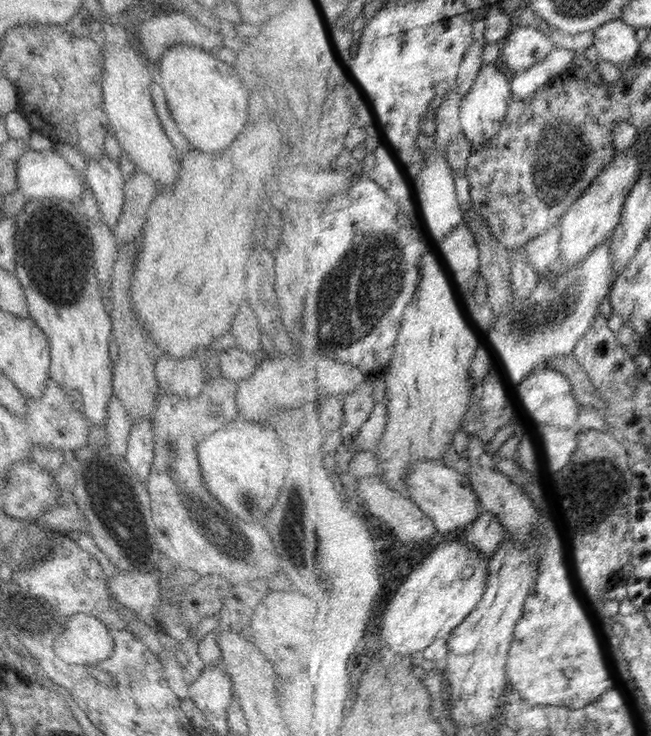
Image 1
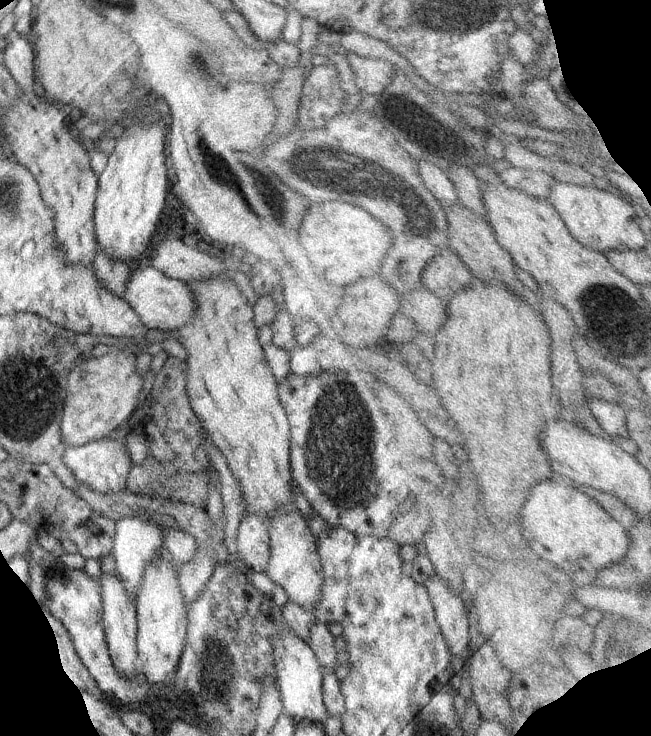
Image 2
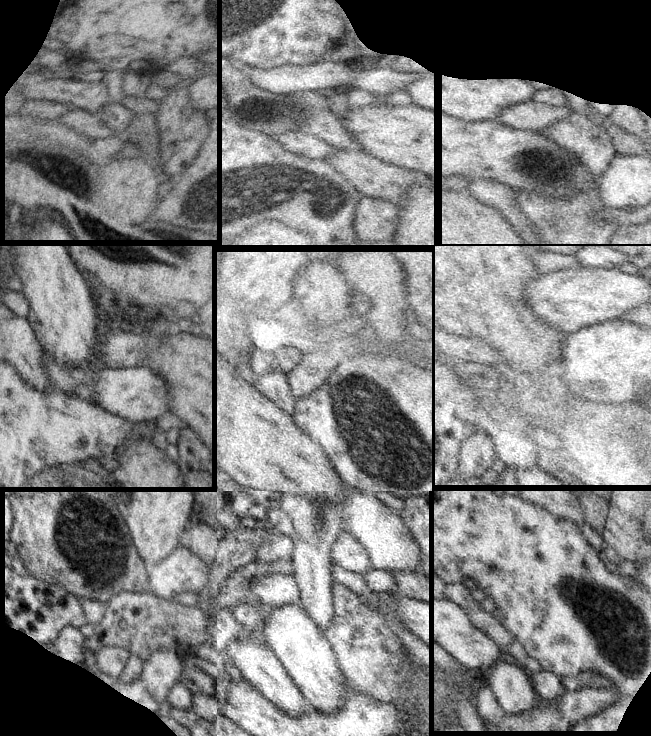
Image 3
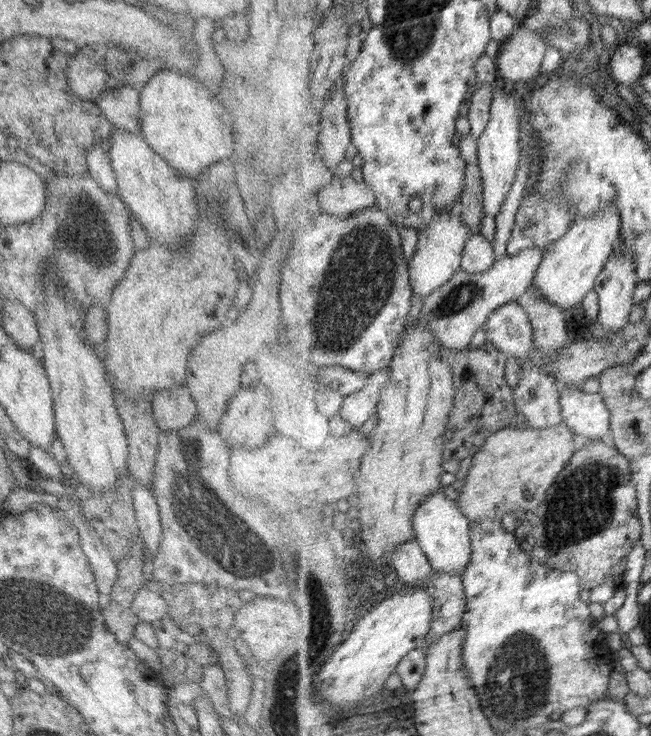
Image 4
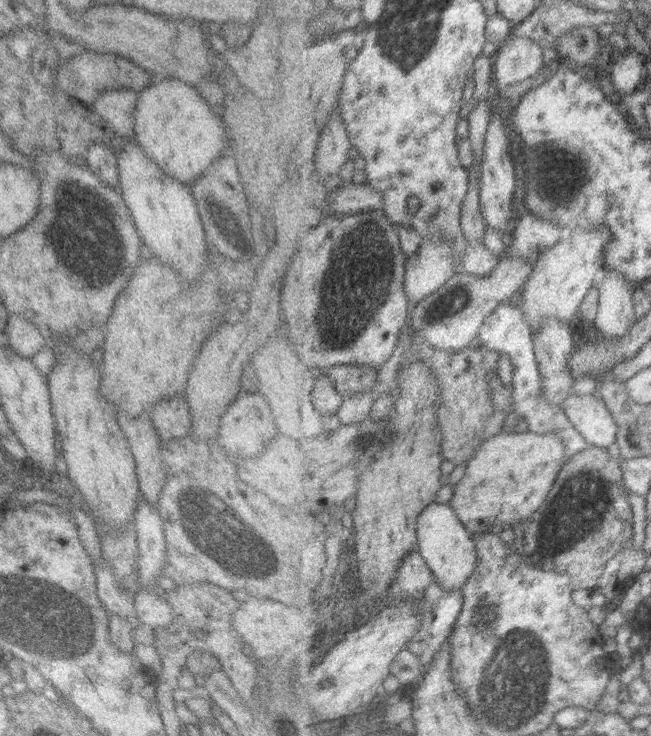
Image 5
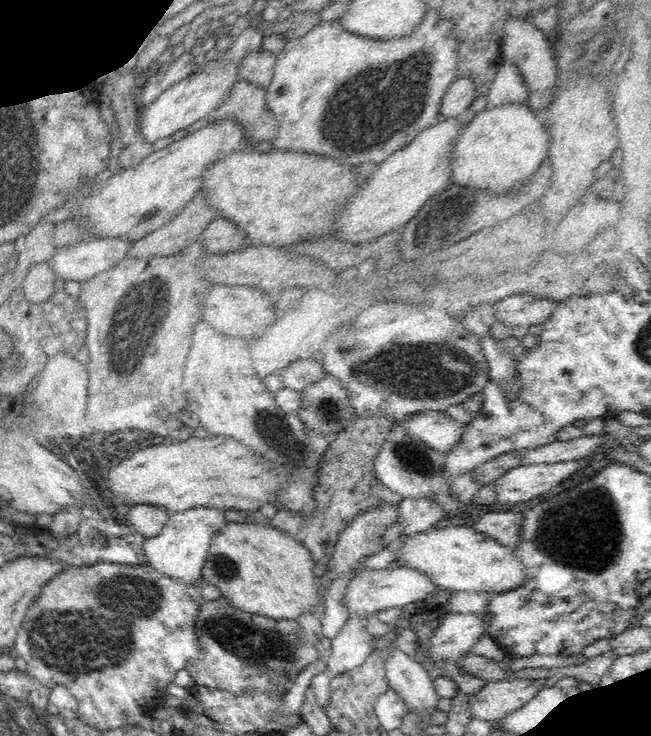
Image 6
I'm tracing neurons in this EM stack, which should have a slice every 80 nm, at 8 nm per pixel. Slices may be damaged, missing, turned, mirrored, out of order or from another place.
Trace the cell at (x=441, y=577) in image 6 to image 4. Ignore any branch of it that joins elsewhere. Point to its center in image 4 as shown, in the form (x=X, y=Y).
(x=572, y=266)

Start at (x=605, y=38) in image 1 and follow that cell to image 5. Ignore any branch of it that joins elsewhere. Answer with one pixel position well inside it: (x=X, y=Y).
(x=628, y=74)

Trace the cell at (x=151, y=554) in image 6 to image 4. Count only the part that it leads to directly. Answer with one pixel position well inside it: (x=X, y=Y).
(x=446, y=534)

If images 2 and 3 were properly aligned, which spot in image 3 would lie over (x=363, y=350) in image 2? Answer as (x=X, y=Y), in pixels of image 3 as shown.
(x=346, y=339)

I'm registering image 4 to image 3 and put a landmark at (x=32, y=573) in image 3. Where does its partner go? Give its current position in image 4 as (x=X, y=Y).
(x=646, y=535)

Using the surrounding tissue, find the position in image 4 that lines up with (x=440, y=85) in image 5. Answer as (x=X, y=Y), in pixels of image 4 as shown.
(x=440, y=85)

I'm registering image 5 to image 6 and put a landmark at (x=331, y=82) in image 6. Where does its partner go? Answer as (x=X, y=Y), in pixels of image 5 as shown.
(x=55, y=276)

